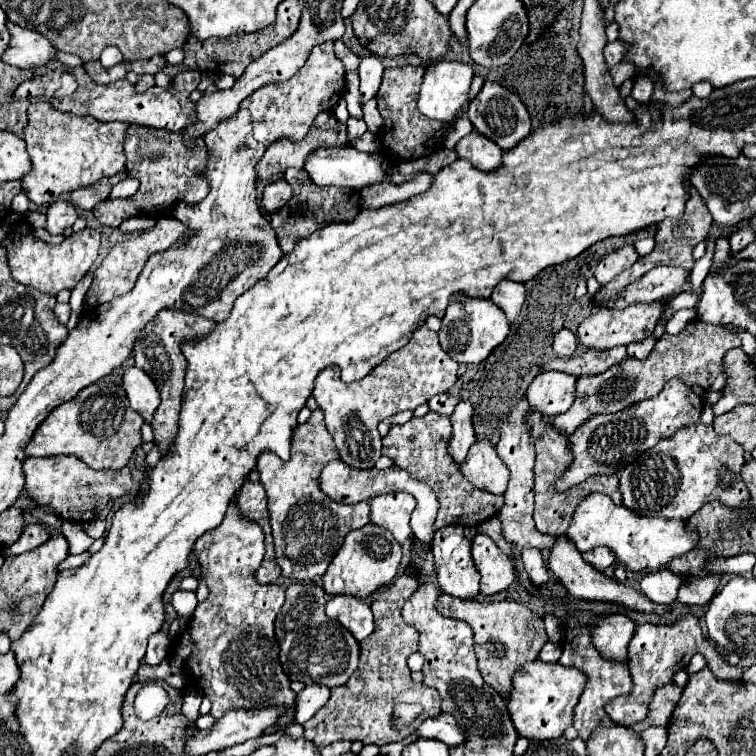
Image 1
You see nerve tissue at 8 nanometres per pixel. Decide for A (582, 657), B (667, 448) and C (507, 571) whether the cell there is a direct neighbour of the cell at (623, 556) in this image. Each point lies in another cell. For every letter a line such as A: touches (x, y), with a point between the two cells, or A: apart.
A: apart
B: touches (651, 516)
C: apart

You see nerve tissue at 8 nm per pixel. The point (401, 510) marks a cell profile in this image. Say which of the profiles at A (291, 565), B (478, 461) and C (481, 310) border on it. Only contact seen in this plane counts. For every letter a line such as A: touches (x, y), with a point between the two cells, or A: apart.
A: touches (368, 510)
B: apart
C: apart

